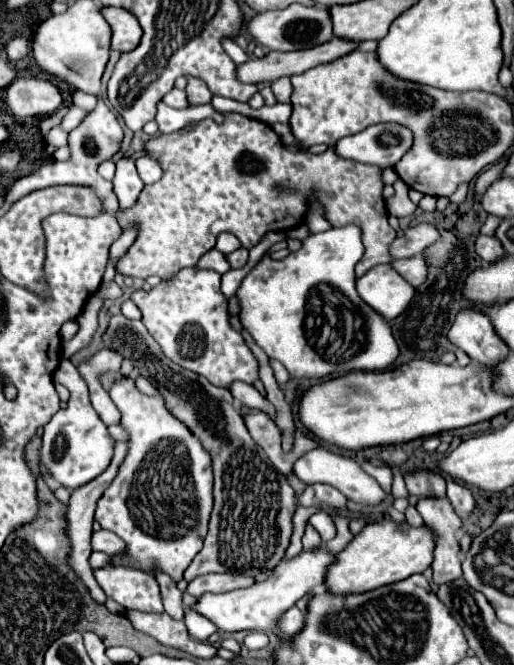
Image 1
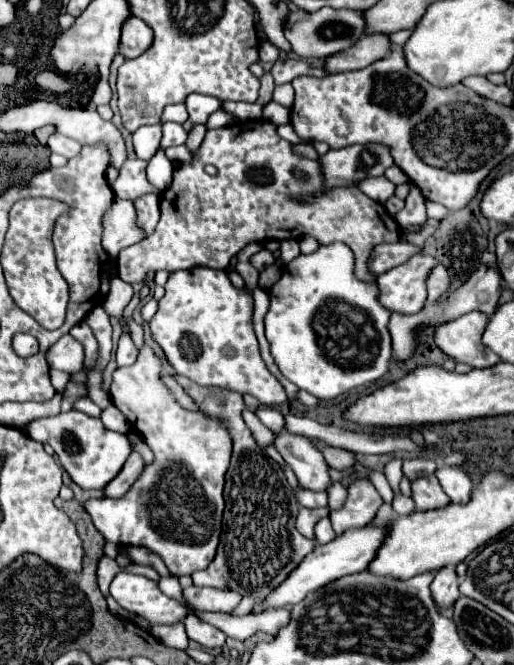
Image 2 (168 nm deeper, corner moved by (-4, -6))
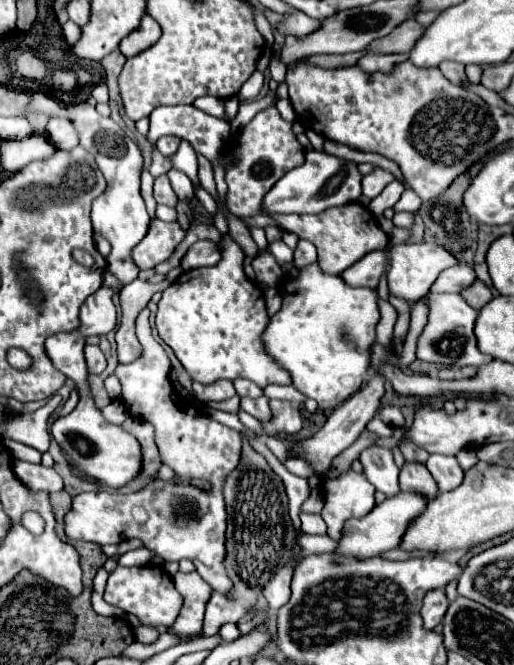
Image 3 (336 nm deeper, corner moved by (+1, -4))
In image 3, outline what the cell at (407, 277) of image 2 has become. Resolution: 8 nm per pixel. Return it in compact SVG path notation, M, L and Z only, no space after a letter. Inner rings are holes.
M426 241L394 245L390 249L390 261L392 263L390 263L390 271L388 271L388 289L392 295L402 297L410 303L416 303L422 295L426 295L444 269L458 263L458 259L448 249L442 249L442 245L434 245L434 243L426 243Z

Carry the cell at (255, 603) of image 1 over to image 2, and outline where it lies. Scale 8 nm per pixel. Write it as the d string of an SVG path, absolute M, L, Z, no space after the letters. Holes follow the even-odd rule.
M369 525L361 529L349 529L343 535L335 537L331 543L317 545L315 551L311 551L311 555L307 555L307 559L303 559L303 563L299 563L299 567L295 567L295 571L291 571L291 575L279 587L275 587L275 591L271 591L271 595L261 599L261 607L279 609L285 605L295 605L299 603L299 599L305 599L309 591L317 591L319 587L331 583L331 579L341 579L343 575L365 571L371 557L375 555L375 547L381 545L379 541L383 539L385 529L387 527L369 527Z

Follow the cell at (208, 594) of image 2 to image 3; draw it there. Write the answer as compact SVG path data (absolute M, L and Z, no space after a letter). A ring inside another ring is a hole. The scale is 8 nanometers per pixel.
M194 571L194 573L176 573L176 589L184 595L184 607L170 627L170 633L176 637L194 637L202 629L204 609L210 599L212 587Z

